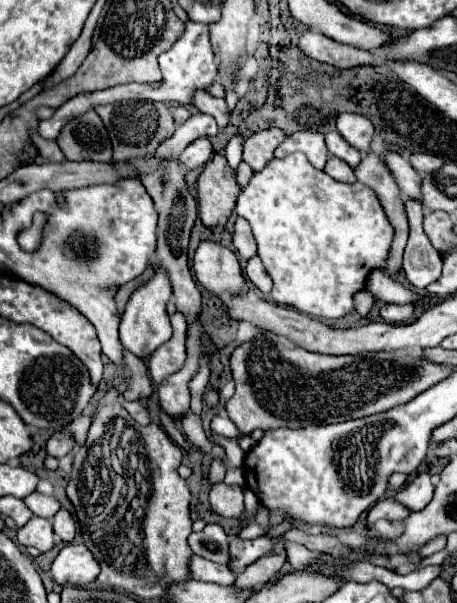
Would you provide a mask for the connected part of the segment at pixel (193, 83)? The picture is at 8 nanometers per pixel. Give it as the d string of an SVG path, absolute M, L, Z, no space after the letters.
M189 21L185 25L185 33L181 35L181 39L169 51L159 55L159 65L163 71L163 81L159 85L117 85L105 91L93 91L93 93L83 93L83 95L73 97L71 101L61 105L51 119L39 123L41 137L55 139L61 133L63 123L103 103L115 103L115 101L125 101L125 99L155 99L155 101L165 101L165 103L175 101L179 105L193 105L195 93L207 91L215 83L215 77L217 77L217 63L215 63L215 55L213 55L211 41L209 41L209 27Z

